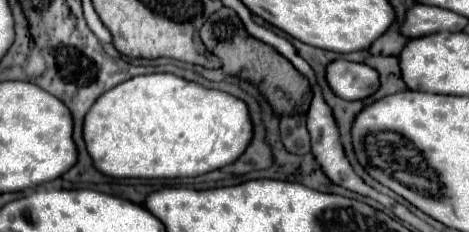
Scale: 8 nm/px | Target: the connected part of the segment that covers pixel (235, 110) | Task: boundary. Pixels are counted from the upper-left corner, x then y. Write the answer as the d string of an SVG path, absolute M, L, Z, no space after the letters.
M170 73L138 75L102 93L84 117L84 143L94 167L116 179L196 177L236 161L252 139L244 101Z

